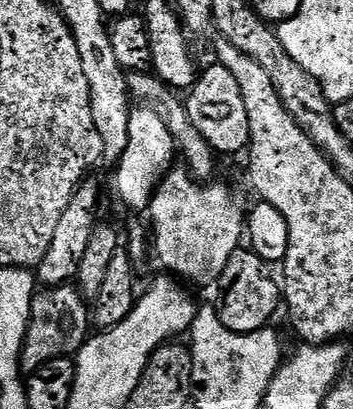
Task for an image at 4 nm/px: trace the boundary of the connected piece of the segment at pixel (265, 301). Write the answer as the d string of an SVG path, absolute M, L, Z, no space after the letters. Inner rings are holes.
M239 247L227 259L227 267L223 267L223 275L217 281L215 306L217 315L223 326L235 333L259 332L270 324L273 312L277 309L277 301L282 300L283 293L273 282L269 274L270 266L259 255L255 255L248 247Z

